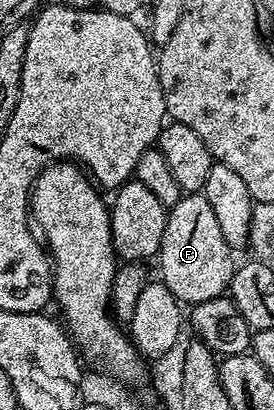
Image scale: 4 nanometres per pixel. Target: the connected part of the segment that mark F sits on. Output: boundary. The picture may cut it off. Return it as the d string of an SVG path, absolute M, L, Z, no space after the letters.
M204 192L184 194L179 203L168 206L159 254L159 280L178 301L192 307L207 299L222 296L233 278L233 257L234 250L229 248L227 239L223 239L215 211L211 211L211 203L207 203Z

